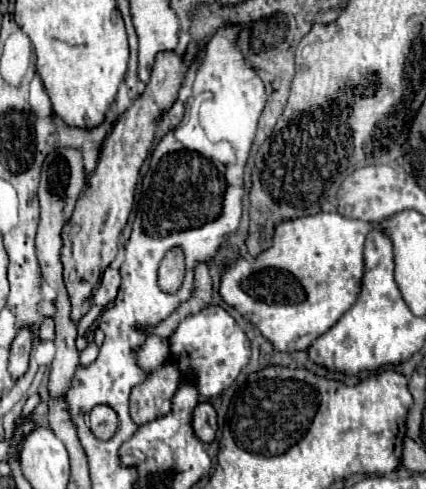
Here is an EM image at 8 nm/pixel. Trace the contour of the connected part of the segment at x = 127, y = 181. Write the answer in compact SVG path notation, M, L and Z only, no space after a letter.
M175 52L157 54L145 92L121 114L121 118L113 126L113 132L107 136L101 148L99 164L95 172L89 176L87 186L77 200L71 220L65 224L61 232L63 280L69 292L69 300L71 300L73 322L79 322L89 312L91 300L101 282L101 276L117 256L119 236L133 208L133 196L135 196L135 188L139 182L139 168L149 156L149 150L153 146L157 120L163 116L165 108L171 108L171 104L177 100L177 92L183 84L185 74L187 74L187 68L183 66L181 56L177 56Z

